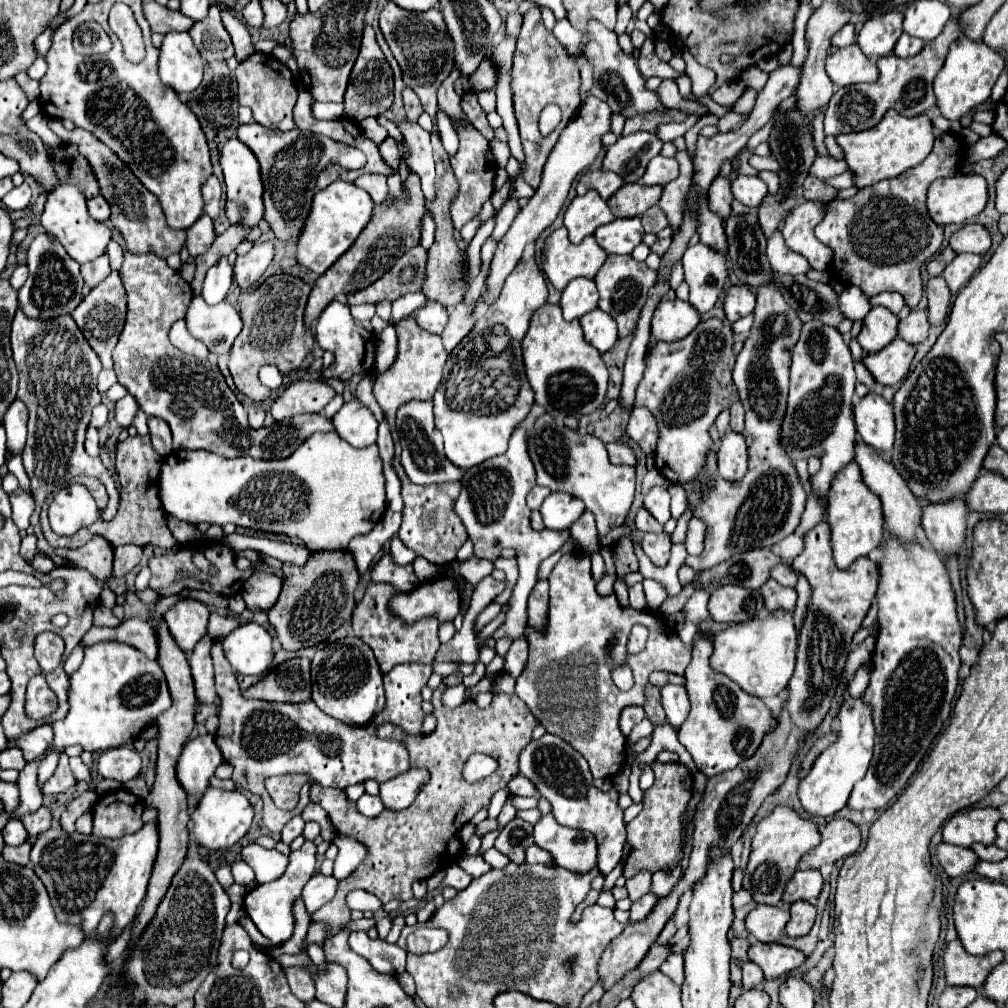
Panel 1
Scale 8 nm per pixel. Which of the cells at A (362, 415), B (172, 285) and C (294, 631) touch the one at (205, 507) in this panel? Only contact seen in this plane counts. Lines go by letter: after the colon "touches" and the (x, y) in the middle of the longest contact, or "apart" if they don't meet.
A: touches (351, 443)
B: touches (250, 456)
C: touches (329, 550)

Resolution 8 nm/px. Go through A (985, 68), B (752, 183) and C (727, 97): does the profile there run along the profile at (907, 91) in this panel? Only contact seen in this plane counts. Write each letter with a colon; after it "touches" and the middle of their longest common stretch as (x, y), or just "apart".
A: touches (940, 69)
B: apart
C: apart

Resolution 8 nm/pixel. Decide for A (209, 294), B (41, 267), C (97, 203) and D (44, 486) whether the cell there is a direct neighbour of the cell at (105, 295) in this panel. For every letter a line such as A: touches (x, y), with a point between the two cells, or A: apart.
A: apart
B: touches (77, 305)
C: apart
D: touches (86, 340)

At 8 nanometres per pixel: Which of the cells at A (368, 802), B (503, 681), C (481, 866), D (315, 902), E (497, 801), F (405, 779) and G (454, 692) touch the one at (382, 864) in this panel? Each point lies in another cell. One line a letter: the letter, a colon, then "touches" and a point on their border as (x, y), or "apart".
A: touches (367, 815)
B: touches (504, 693)
C: touches (461, 852)
D: touches (327, 901)
E: touches (494, 793)
F: touches (418, 792)
G: touches (446, 705)

